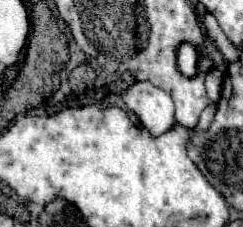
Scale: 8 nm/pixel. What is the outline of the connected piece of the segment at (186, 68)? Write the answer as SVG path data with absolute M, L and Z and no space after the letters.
M182 43L177 51L177 67L186 77L194 77L198 73L198 59L201 53L198 53L196 47L189 43Z

